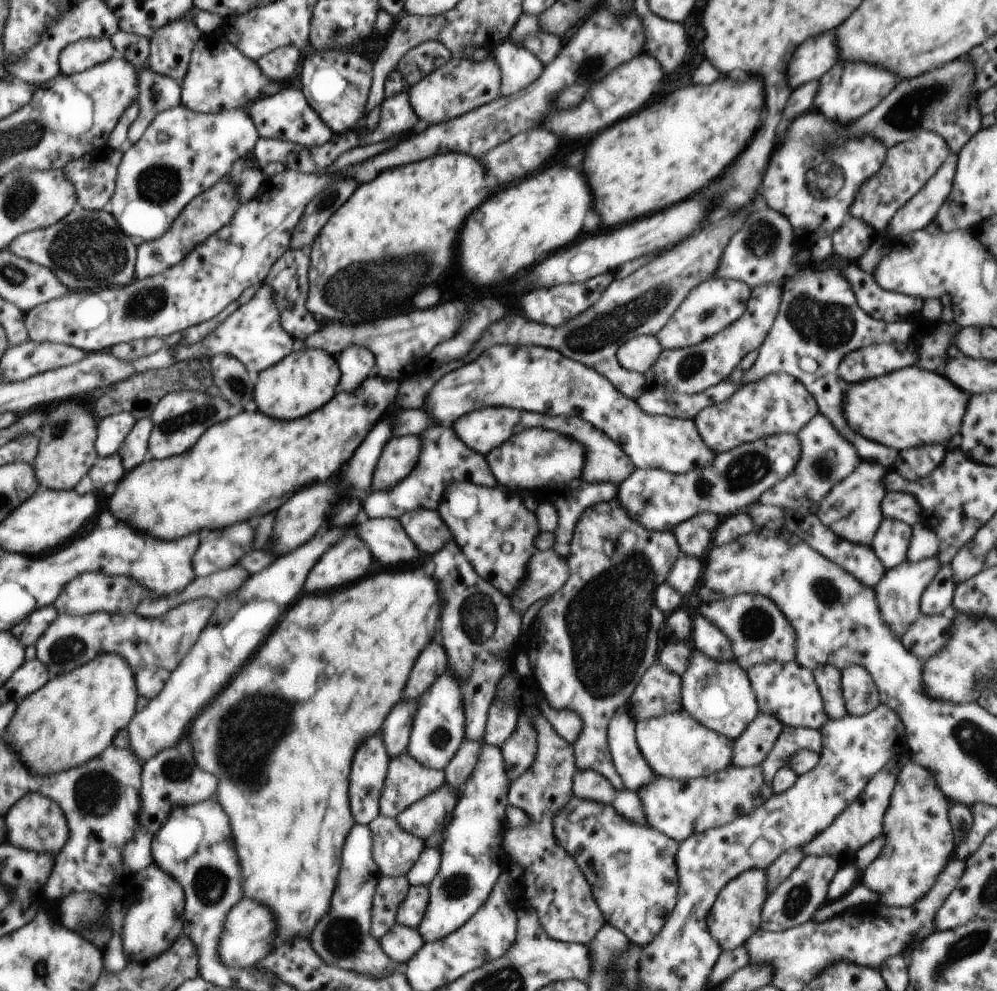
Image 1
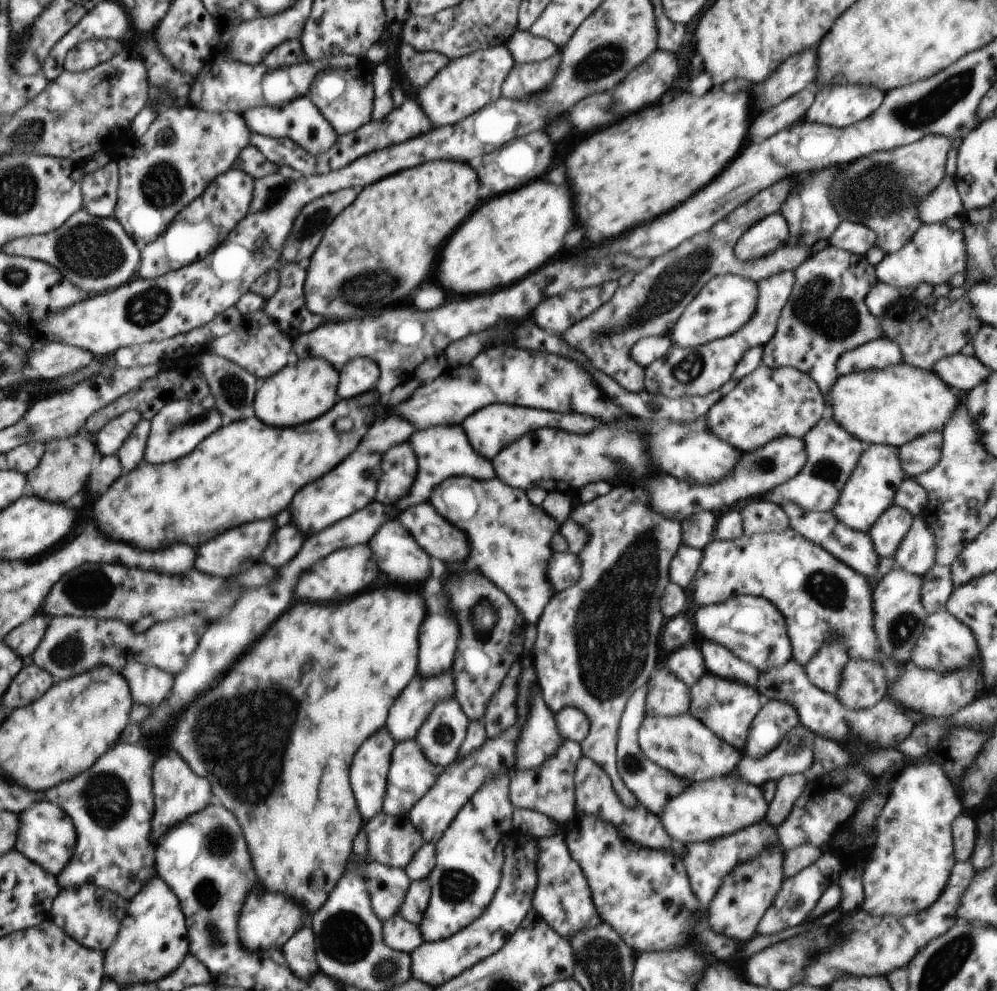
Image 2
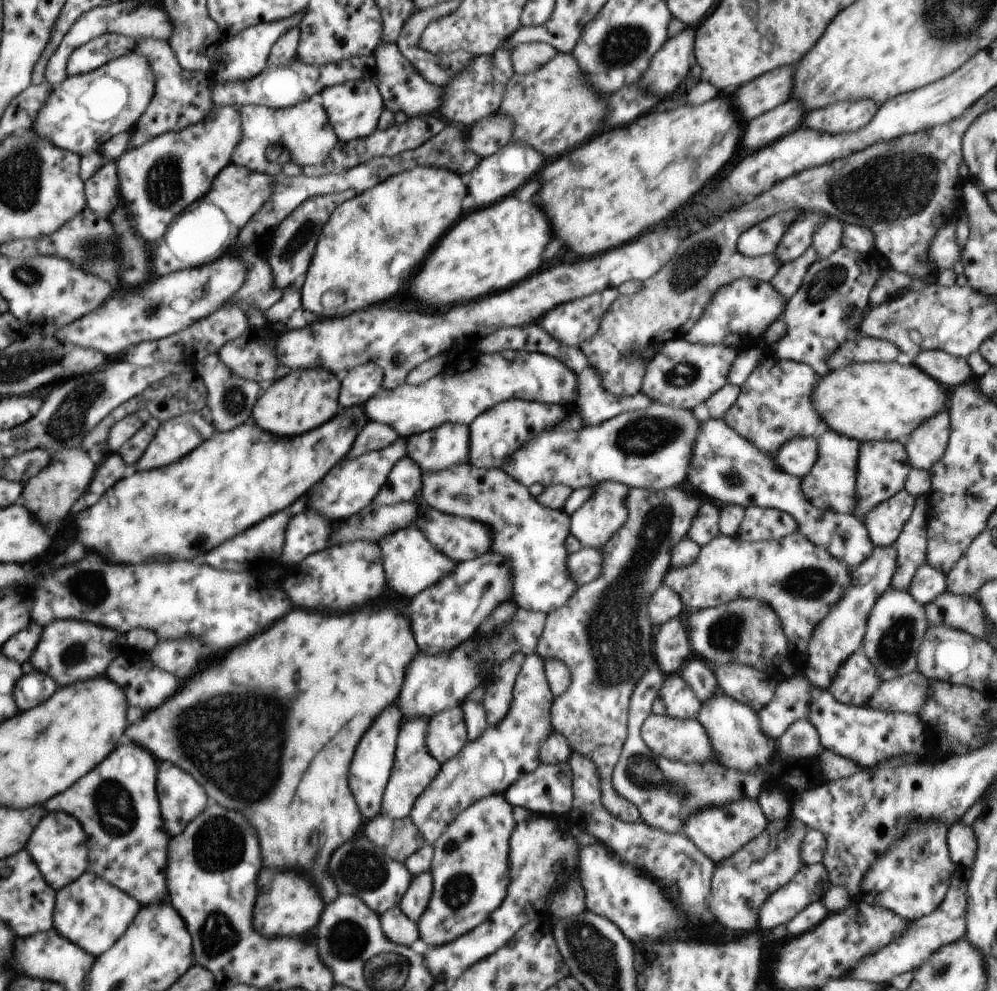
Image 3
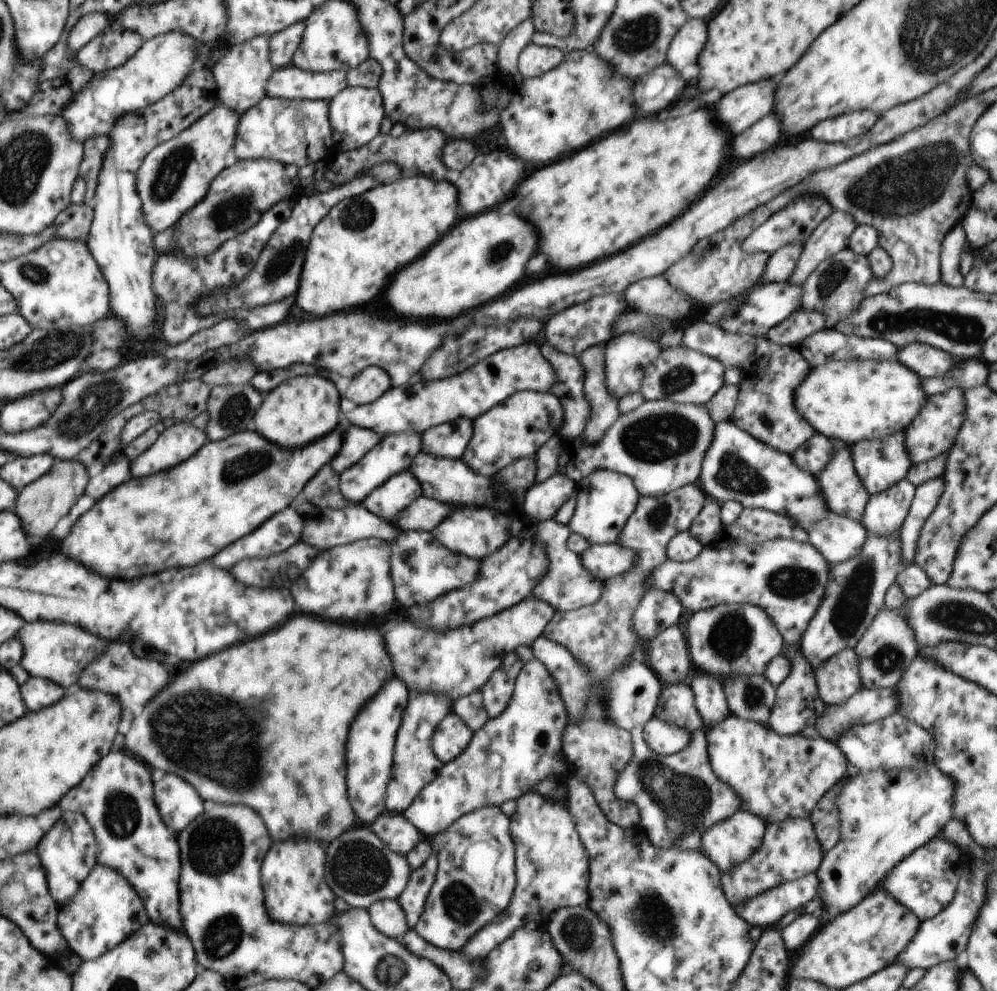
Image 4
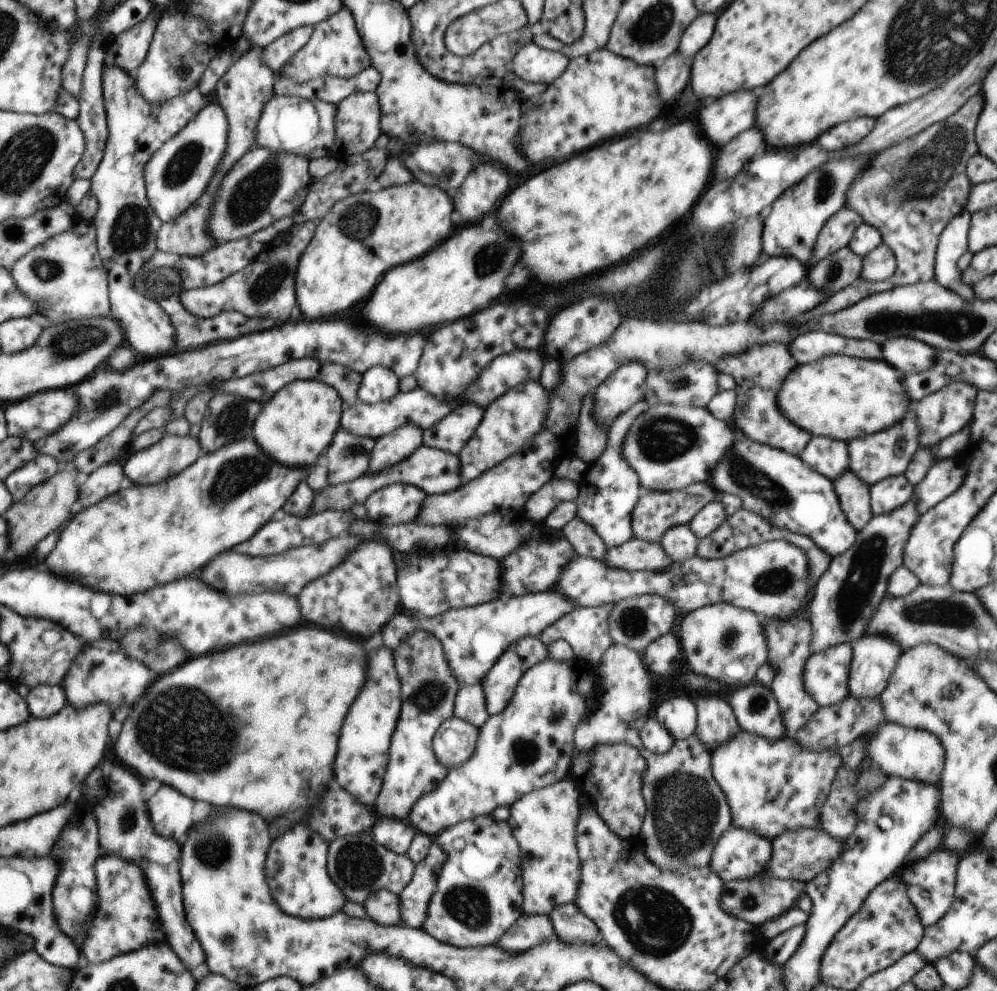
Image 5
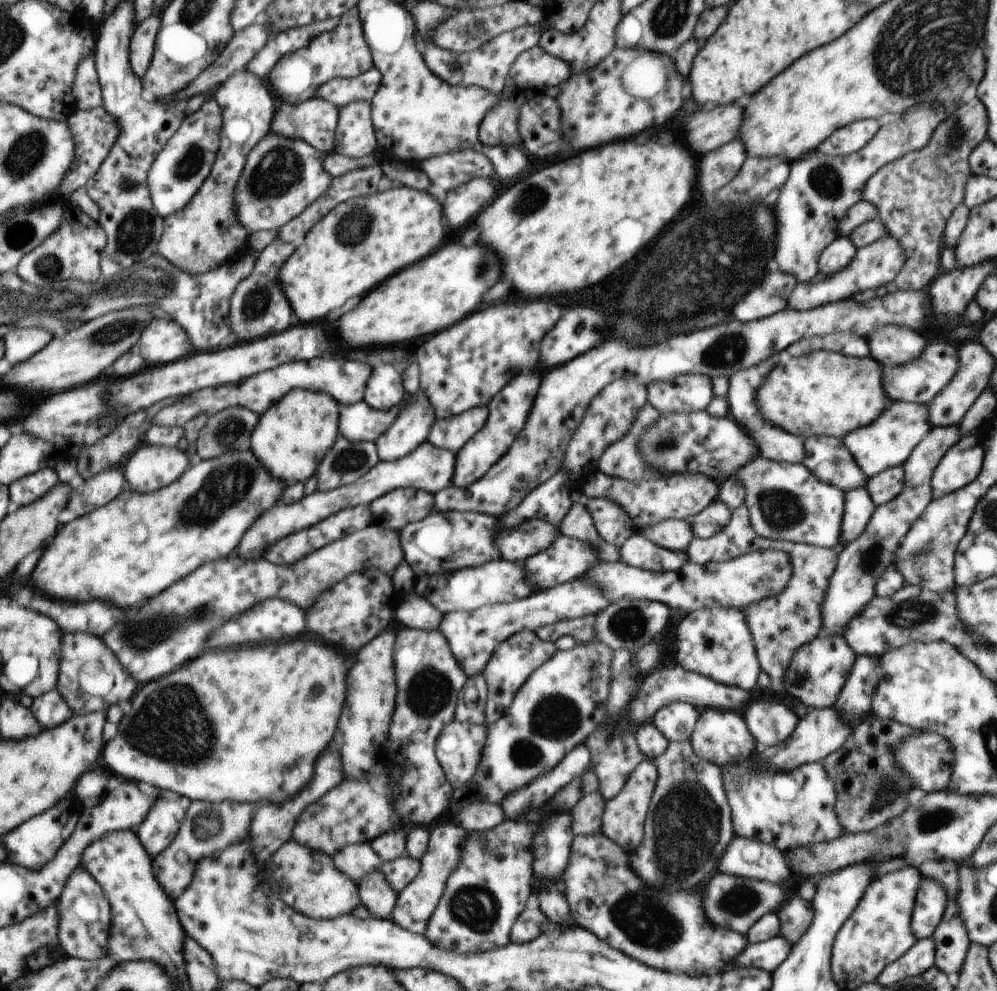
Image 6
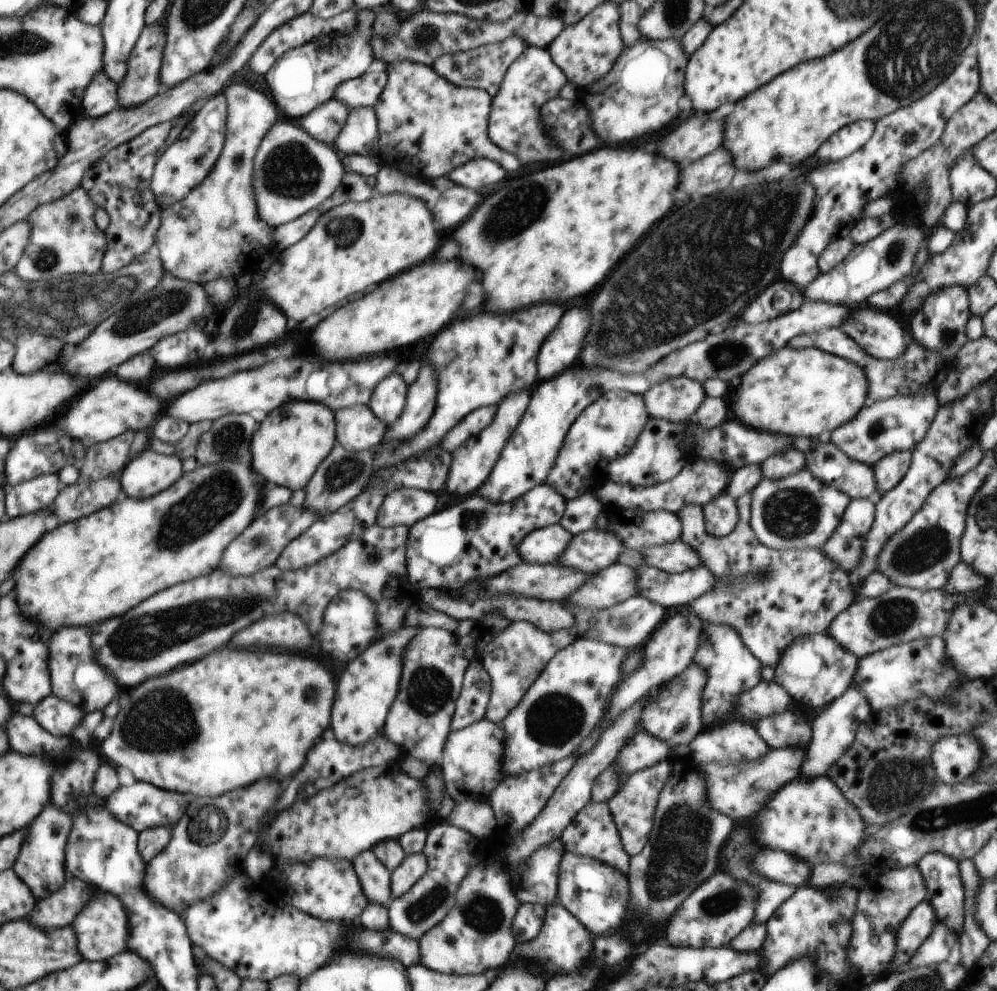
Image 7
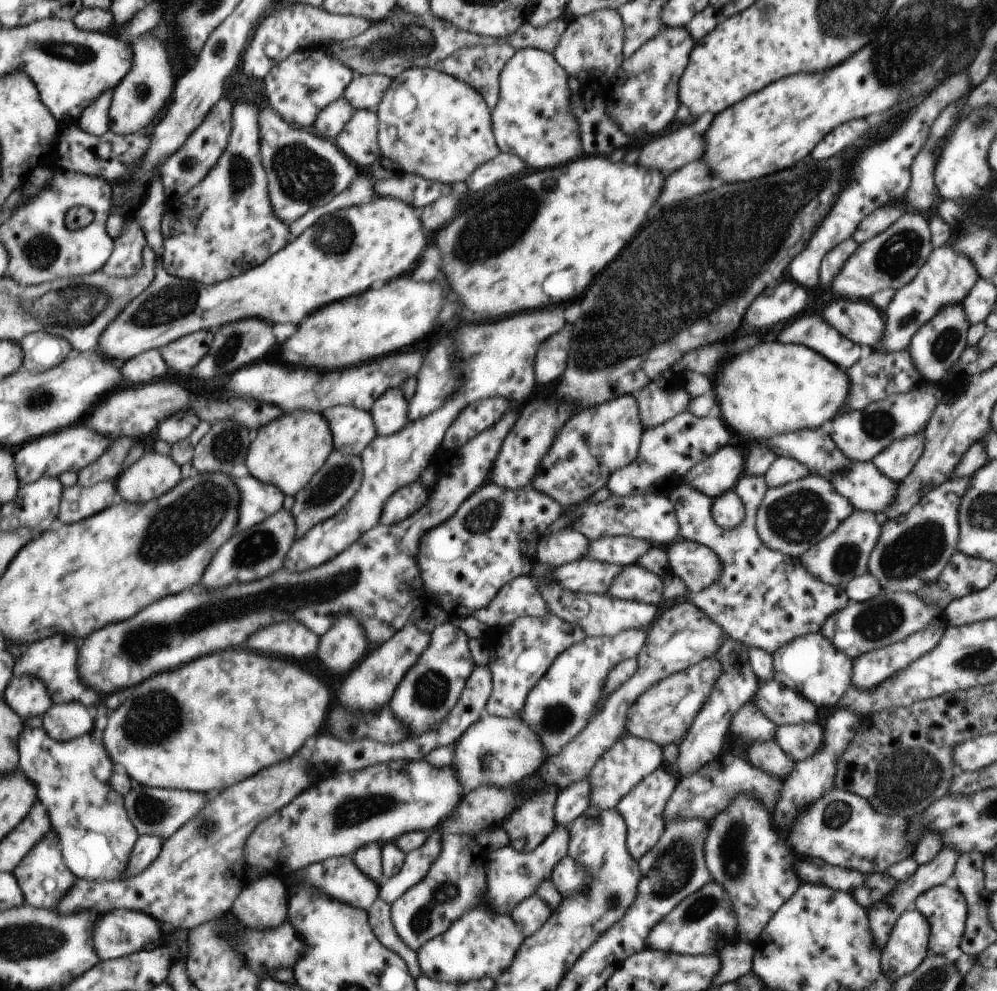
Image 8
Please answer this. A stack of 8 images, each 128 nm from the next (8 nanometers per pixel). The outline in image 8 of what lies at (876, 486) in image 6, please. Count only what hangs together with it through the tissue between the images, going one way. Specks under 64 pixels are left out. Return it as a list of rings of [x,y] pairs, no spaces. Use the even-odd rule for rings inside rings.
[[[924,430],[914,436],[906,436],[902,440],[892,442],[872,461],[884,476],[901,483],[920,460],[922,452],[924,452]]]

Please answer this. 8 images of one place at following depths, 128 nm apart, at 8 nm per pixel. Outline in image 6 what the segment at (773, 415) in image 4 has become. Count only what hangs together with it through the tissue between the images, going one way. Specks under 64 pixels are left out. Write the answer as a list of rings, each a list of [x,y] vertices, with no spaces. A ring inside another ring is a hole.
[[[774,354],[770,356],[768,360],[752,366],[752,368],[746,368],[746,370],[740,370],[736,372],[729,378],[729,391],[727,394],[727,399],[730,407],[730,416],[735,419],[750,438],[752,442],[756,444],[756,448],[760,450],[760,455],[762,455],[766,460],[772,460],[772,462],[786,462],[786,464],[798,464],[803,462],[805,457],[804,452],[804,440],[799,436],[794,436],[790,432],[786,432],[783,428],[778,428],[774,424],[770,424],[768,420],[762,418],[760,410],[758,410],[758,402],[756,402],[756,392],[758,388],[765,384],[766,376],[770,374],[770,370],[778,364],[778,362],[783,362],[785,358],[782,358],[785,354]]]

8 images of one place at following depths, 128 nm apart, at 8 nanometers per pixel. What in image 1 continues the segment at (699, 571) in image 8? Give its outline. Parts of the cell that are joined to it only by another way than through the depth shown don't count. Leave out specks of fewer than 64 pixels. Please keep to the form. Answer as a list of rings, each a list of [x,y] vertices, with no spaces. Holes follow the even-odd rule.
[[[552,549],[534,552],[526,570],[528,578],[524,576],[520,588],[516,588],[510,596],[512,608],[518,614],[528,610],[536,600],[556,594],[570,578],[567,559],[558,556]]]

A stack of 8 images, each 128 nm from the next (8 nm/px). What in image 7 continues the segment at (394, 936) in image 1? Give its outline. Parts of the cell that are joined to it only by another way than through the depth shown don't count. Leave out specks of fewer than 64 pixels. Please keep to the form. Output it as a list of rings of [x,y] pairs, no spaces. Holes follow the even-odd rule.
[[[373,850],[359,853],[353,867],[360,880],[362,892],[369,902],[388,908],[393,900],[390,892],[391,872],[376,858]]]

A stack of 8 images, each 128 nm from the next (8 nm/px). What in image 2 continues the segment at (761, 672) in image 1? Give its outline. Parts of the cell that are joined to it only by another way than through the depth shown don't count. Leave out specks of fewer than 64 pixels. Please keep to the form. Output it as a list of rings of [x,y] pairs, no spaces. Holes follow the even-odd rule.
[[[794,659],[780,668],[771,668],[768,672],[758,674],[756,686],[764,700],[772,698],[788,700],[788,704],[792,704],[796,708],[796,712],[800,716],[800,723],[815,735],[832,740],[843,747],[848,746],[848,742],[854,742],[864,736],[864,742],[870,740],[872,746],[874,746],[874,742],[878,742],[880,749],[882,746],[886,746],[886,749],[896,749],[915,727],[914,722],[910,718],[906,718],[906,714],[886,696],[872,708],[856,711],[846,708],[837,696],[828,694],[814,686],[807,677],[804,667]]]

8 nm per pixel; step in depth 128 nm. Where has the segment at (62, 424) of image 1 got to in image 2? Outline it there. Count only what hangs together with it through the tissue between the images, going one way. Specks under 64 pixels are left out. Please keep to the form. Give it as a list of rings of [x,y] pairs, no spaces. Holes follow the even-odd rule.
[[[81,433],[70,436],[66,440],[52,440],[45,445],[45,455],[36,470],[29,472],[29,494],[40,500],[66,504],[76,492],[84,490],[88,474],[92,470],[92,460],[96,456],[96,448],[88,438],[82,438]]]

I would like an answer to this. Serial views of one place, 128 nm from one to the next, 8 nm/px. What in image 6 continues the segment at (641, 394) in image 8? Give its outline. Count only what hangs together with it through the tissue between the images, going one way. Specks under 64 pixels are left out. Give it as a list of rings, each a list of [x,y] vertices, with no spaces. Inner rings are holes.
[[[681,374],[675,376],[671,381],[653,382],[647,386],[648,403],[660,414],[703,411],[714,397],[711,378],[699,374]]]

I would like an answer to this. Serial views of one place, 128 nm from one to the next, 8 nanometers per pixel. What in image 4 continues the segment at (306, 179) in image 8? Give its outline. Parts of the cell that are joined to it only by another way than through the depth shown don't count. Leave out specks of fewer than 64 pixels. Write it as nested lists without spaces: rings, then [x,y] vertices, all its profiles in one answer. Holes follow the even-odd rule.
[[[262,158],[239,160],[224,168],[210,183],[205,198],[178,220],[174,232],[176,250],[182,252],[184,258],[208,256],[216,252],[222,244],[258,224],[266,209],[280,200],[290,201],[297,197],[298,169],[294,164],[286,165]]]

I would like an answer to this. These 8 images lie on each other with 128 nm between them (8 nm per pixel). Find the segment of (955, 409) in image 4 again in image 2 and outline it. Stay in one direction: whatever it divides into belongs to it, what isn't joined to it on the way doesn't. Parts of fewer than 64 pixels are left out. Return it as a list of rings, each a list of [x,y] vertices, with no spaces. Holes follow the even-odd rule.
[[[942,430],[916,436],[900,447],[900,464],[906,478],[921,475],[936,466],[942,452]]]

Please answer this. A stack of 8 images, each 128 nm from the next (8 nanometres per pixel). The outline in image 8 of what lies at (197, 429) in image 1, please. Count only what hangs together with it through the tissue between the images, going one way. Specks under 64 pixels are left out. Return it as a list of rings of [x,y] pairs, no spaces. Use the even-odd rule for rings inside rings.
[[[144,453],[139,460],[123,470],[114,483],[118,499],[144,504],[172,491],[180,480],[180,466],[170,456]]]

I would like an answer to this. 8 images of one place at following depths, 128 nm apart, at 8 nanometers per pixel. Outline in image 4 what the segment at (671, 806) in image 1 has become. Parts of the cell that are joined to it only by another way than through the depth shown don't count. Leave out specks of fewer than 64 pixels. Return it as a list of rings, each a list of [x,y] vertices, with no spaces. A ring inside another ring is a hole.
[[[738,809],[730,818],[710,826],[702,834],[702,842],[700,842],[702,853],[716,865],[720,872],[728,872],[730,868],[746,862],[762,846],[765,828],[764,820],[760,816],[754,816],[750,812]]]

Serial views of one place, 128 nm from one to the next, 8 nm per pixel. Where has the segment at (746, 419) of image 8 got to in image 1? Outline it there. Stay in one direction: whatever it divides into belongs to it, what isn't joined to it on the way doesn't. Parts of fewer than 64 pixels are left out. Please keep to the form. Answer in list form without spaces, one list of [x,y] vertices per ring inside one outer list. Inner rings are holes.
[[[910,365],[878,378],[846,386],[844,392],[844,418],[848,426],[878,444],[897,451],[922,446],[946,444],[960,433],[968,398],[945,376],[930,372],[918,365]]]

